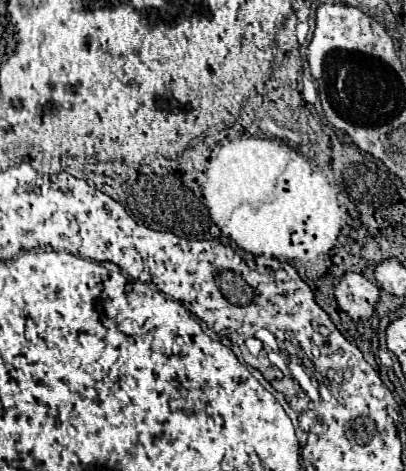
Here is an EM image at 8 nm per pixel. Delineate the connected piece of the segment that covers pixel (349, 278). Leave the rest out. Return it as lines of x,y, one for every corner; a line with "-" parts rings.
348,271
340,277
338,285
334,287
334,295
340,309
346,311
354,321
358,321
374,313
380,289
372,285
364,275

